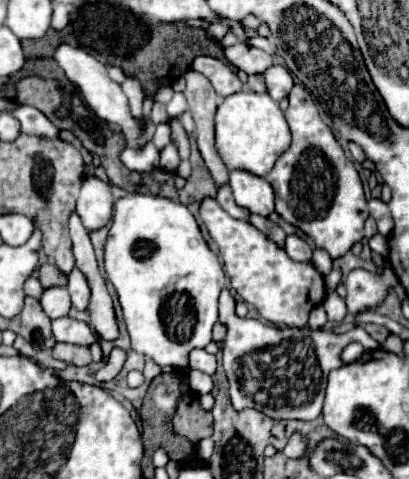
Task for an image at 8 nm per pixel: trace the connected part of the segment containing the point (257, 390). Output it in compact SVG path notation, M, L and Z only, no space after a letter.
M223 288L218 300L218 313L218 321L227 328L223 338L223 368L229 380L233 408L237 412L255 408L273 420L315 420L323 408L327 374L333 368L343 366L341 350L349 342L359 342L365 350L379 348L379 342L361 326L355 326L345 334L331 334L307 326L279 328L255 318L239 318L235 314L235 298L227 288Z

